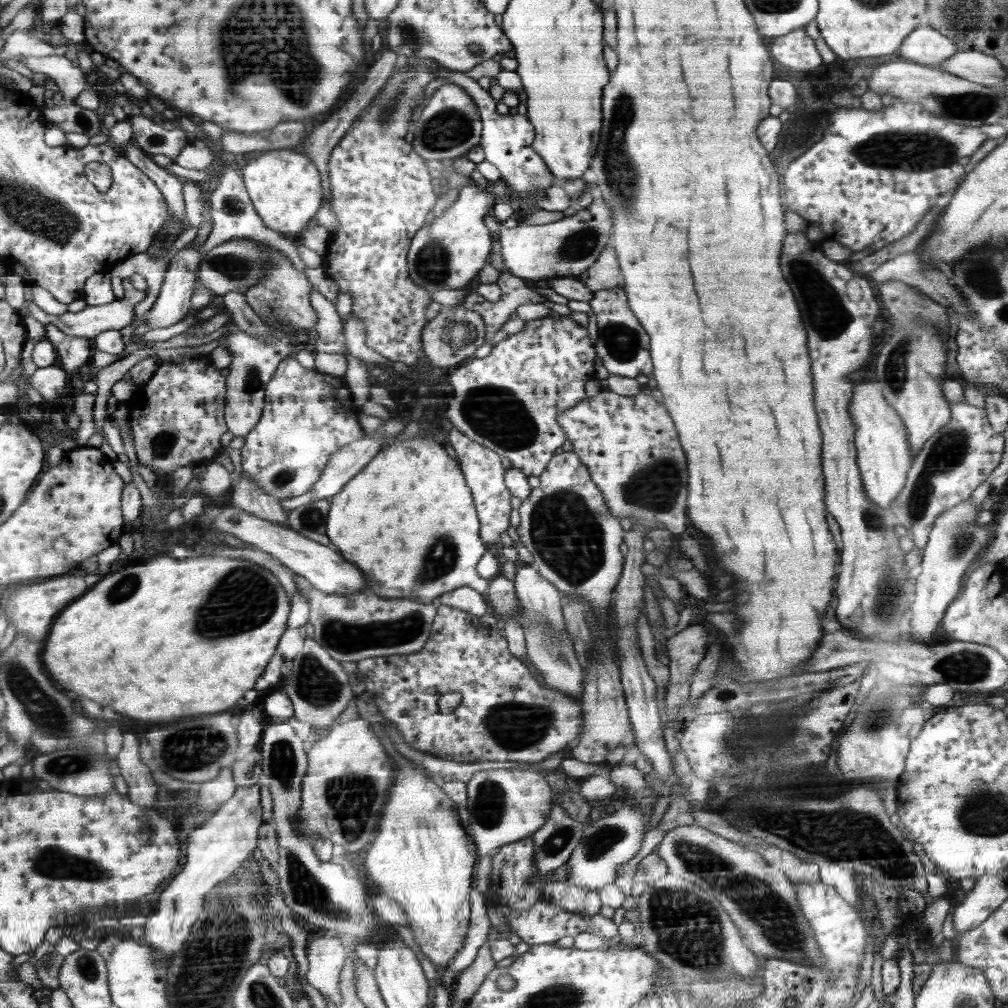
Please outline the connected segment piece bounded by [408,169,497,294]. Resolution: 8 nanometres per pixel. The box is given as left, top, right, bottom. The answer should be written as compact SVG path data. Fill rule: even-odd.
M476 169L472 178L475 185L460 188L456 202L442 216L432 217L432 221L422 227L422 234L418 234L418 238L413 238L413 245L410 246L408 254L410 277L430 291L430 294L442 288L466 288L487 263L492 238L483 220L488 215L488 208L493 208L497 199L492 198L486 189L491 182L489 179L480 176Z

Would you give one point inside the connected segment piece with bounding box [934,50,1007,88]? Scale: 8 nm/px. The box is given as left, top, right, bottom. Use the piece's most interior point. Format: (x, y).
(976, 67)

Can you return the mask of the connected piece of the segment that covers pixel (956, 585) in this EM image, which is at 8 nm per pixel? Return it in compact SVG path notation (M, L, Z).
M969 498L937 517L929 533L928 545L921 553L922 562L916 570L916 600L909 610L913 616L910 622L911 640L924 645L936 644L936 630L940 620L945 618L944 612L960 592L966 568L972 564L976 554L988 546L988 542L988 525L982 528L976 526L976 506L972 506Z

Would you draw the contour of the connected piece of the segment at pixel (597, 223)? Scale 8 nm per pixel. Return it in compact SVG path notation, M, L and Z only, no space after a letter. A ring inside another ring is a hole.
M596 195L590 208L580 210L574 216L543 225L518 223L513 228L501 223L499 229L501 254L509 273L532 282L556 277L577 278L598 260L602 250L611 242L613 214L604 199Z

